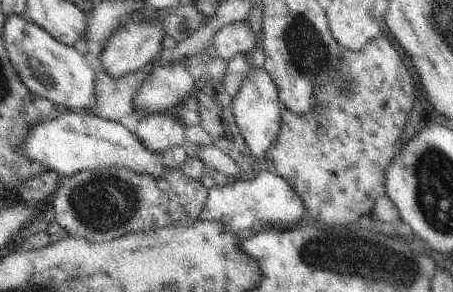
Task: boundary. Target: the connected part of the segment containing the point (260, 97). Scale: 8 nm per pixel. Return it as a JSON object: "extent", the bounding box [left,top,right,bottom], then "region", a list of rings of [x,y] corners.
{"extent":[233,65,282,164],"region":[[[252,65],[240,86],[240,92],[233,98],[233,114],[242,138],[250,148],[254,160],[259,164],[264,160],[264,154],[270,150],[270,146],[278,140],[281,111],[282,106],[276,84],[272,81],[270,74],[264,68]]]}

